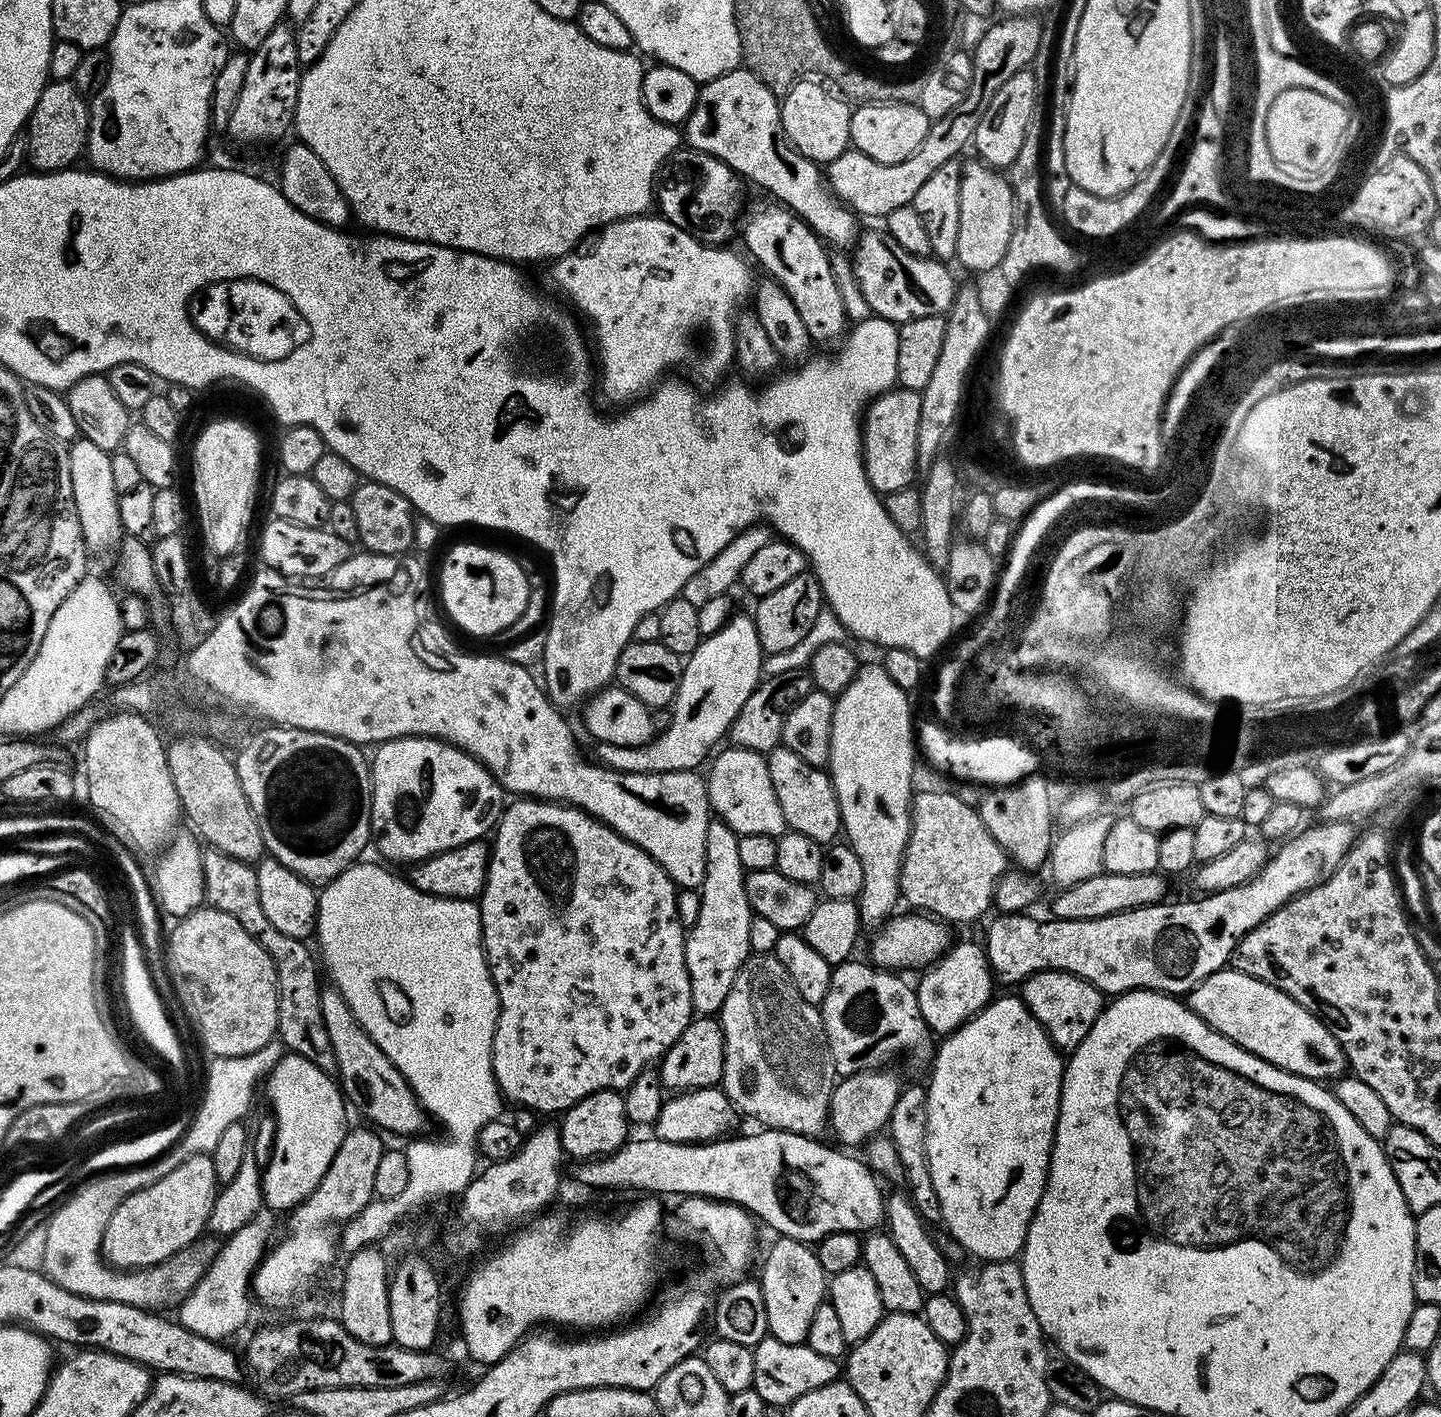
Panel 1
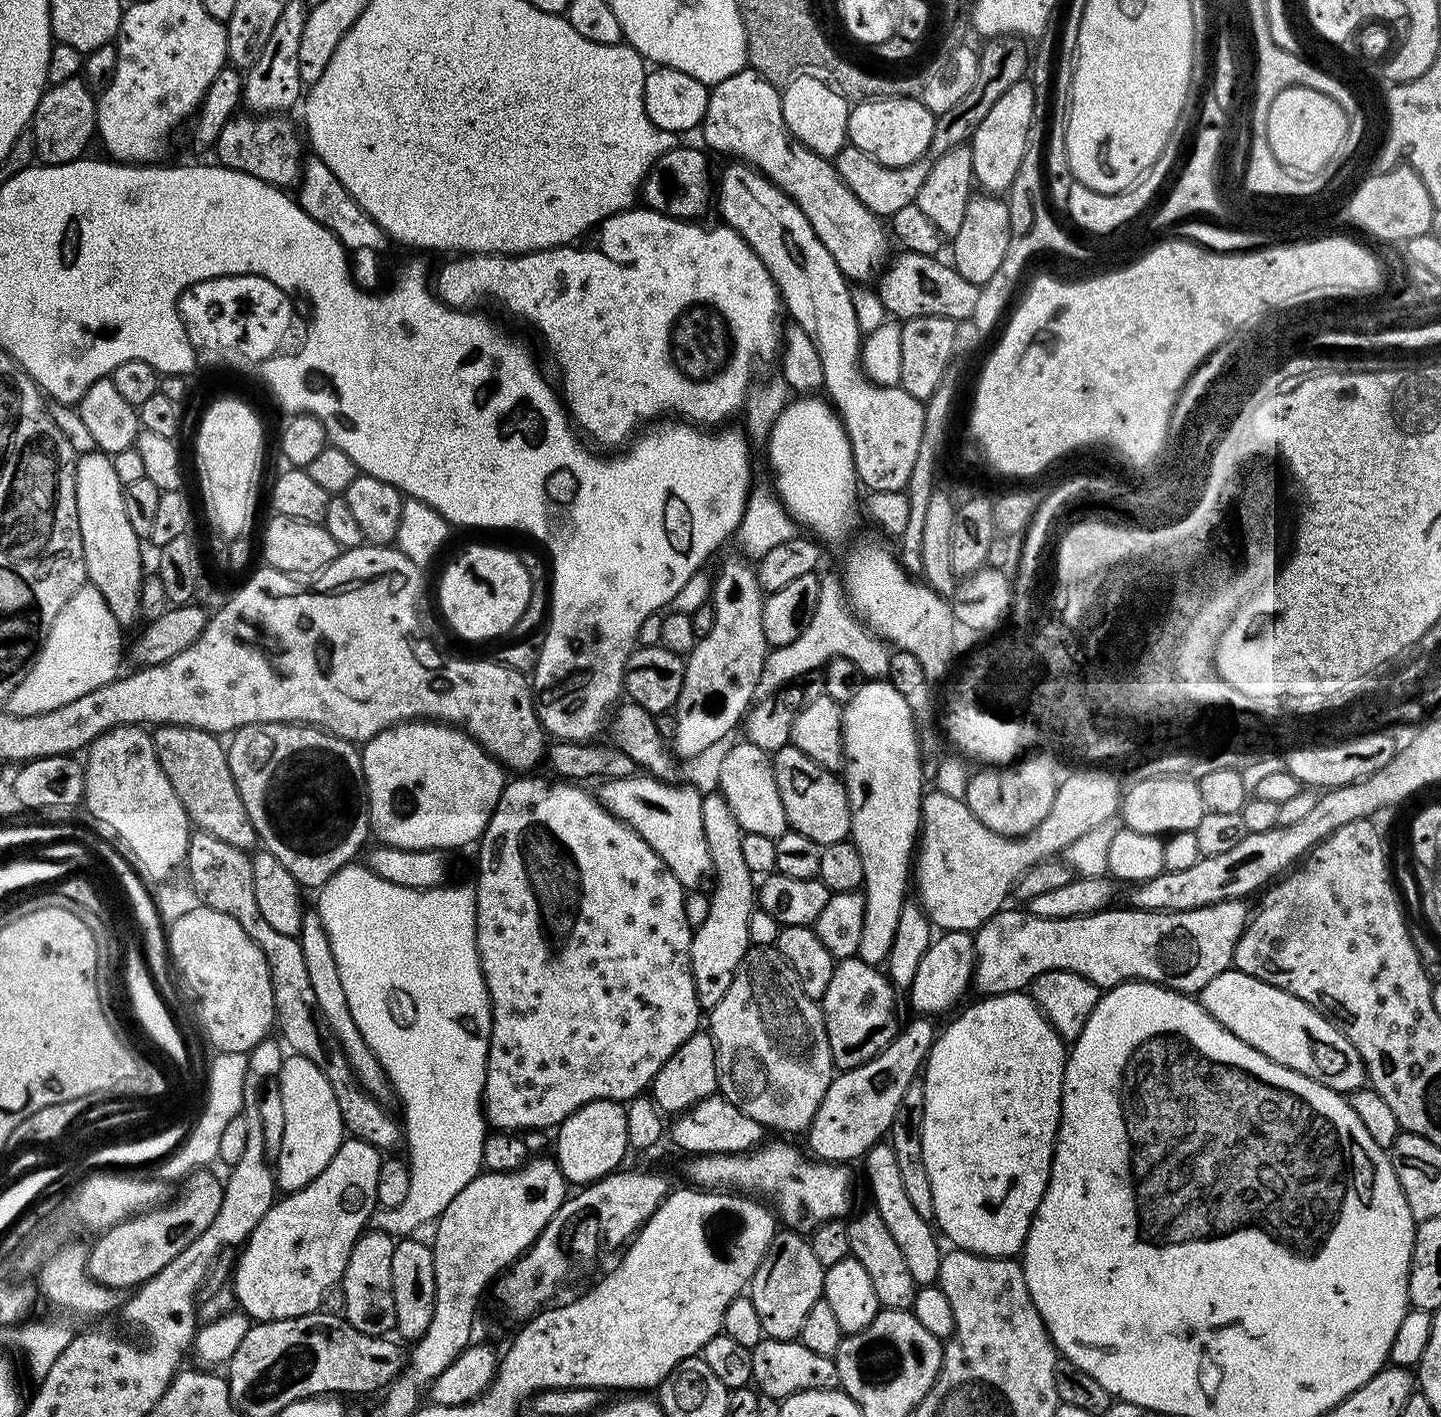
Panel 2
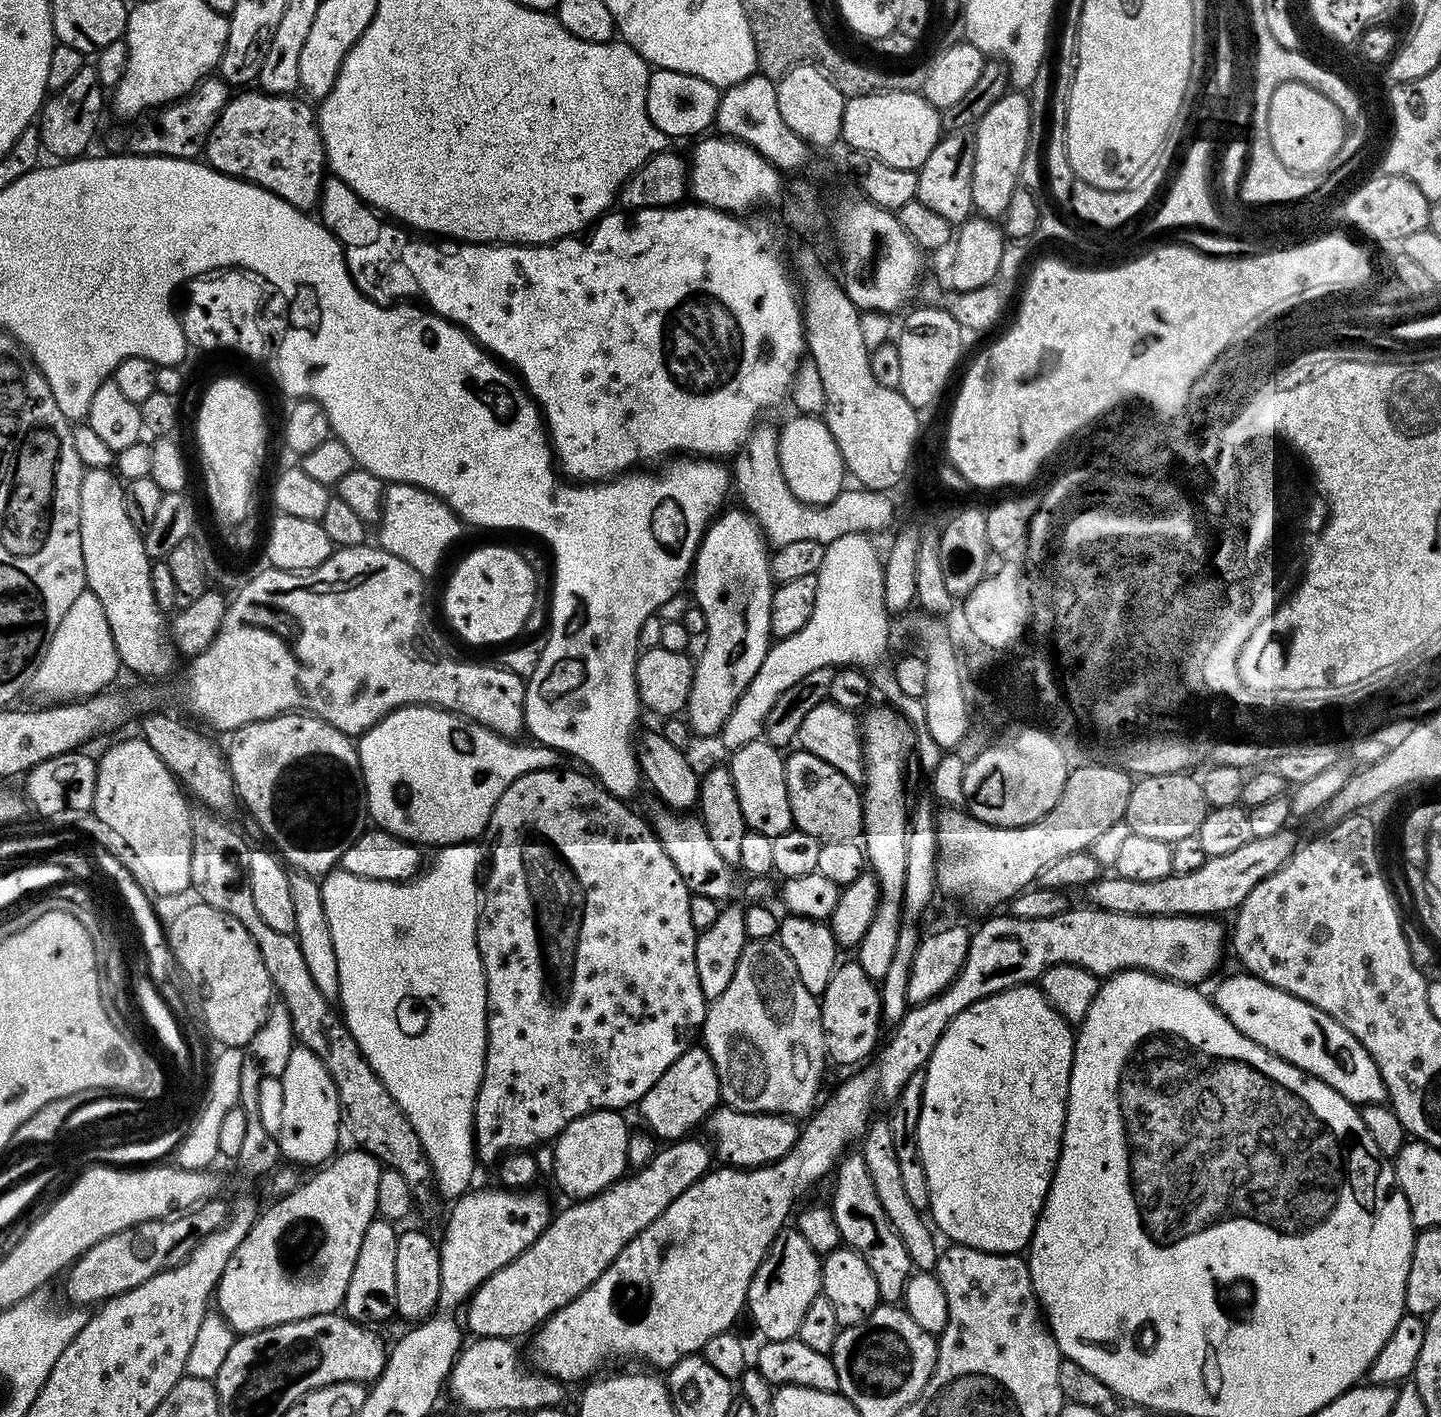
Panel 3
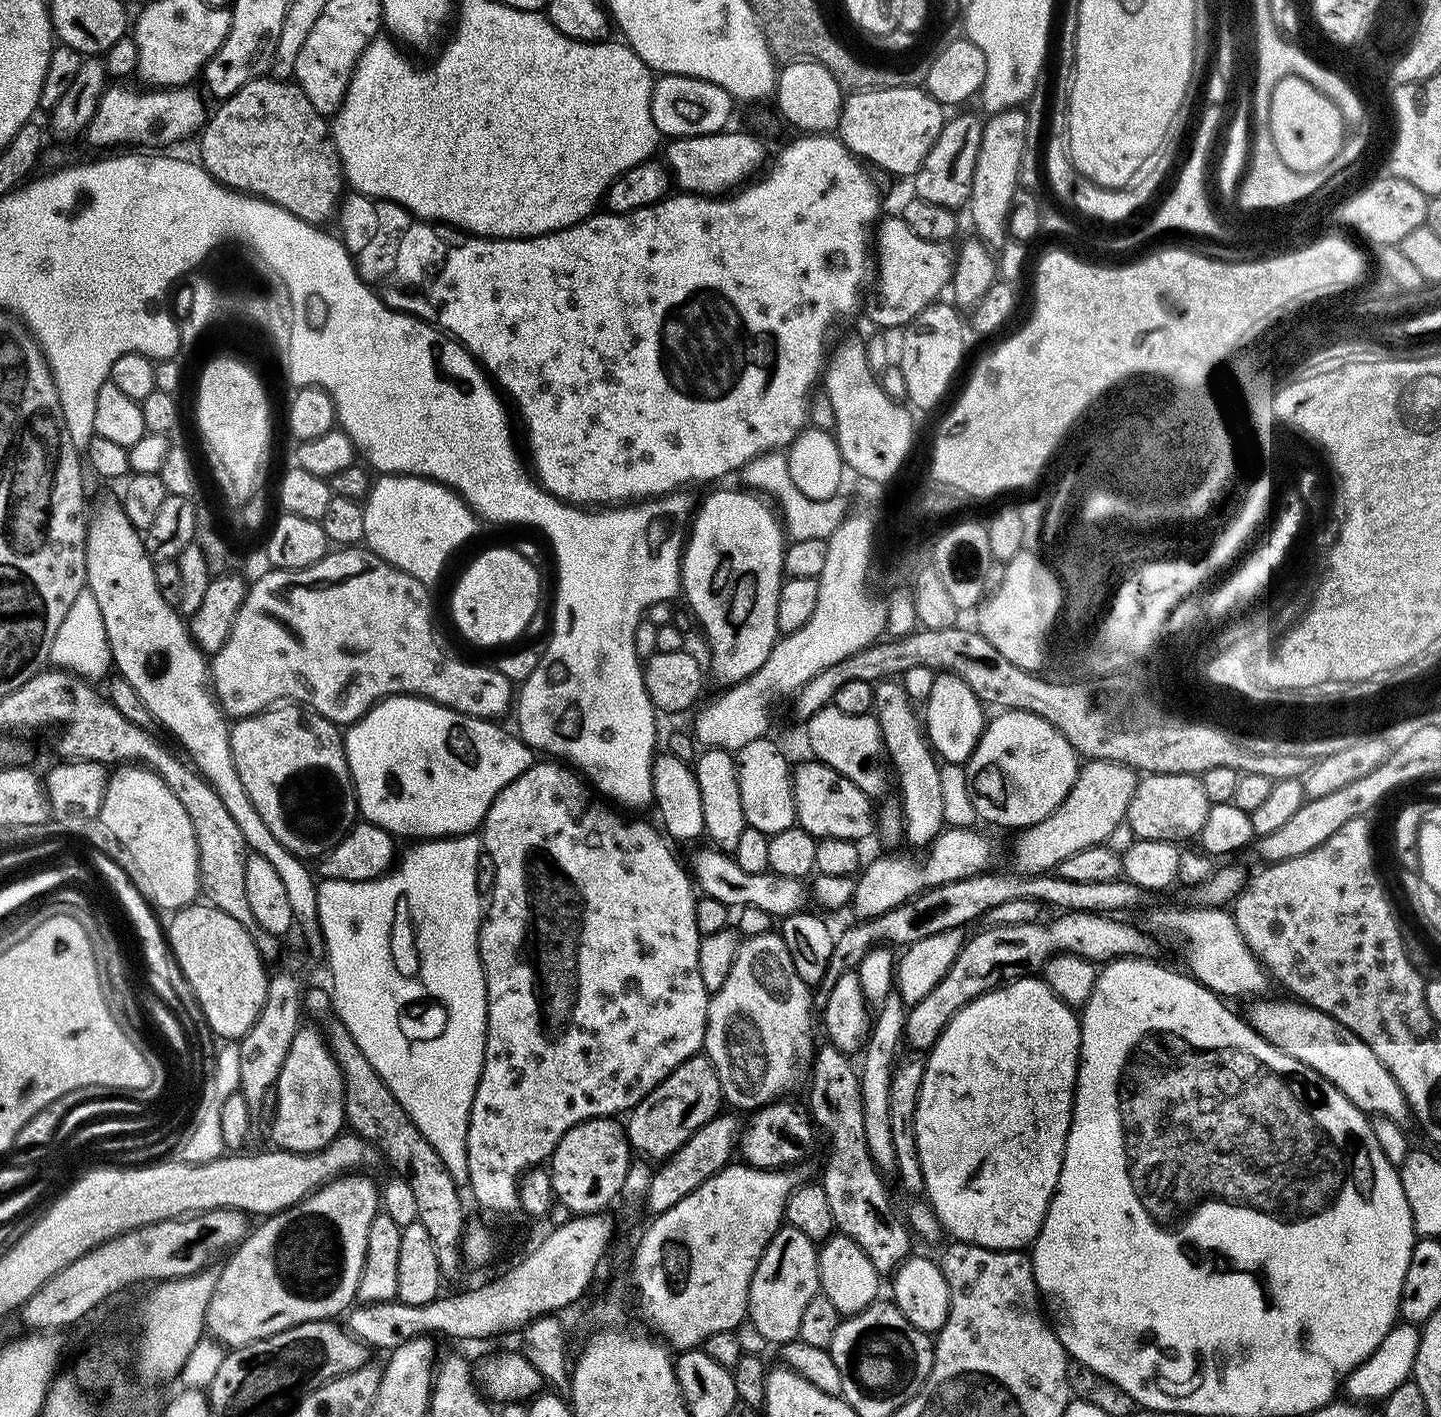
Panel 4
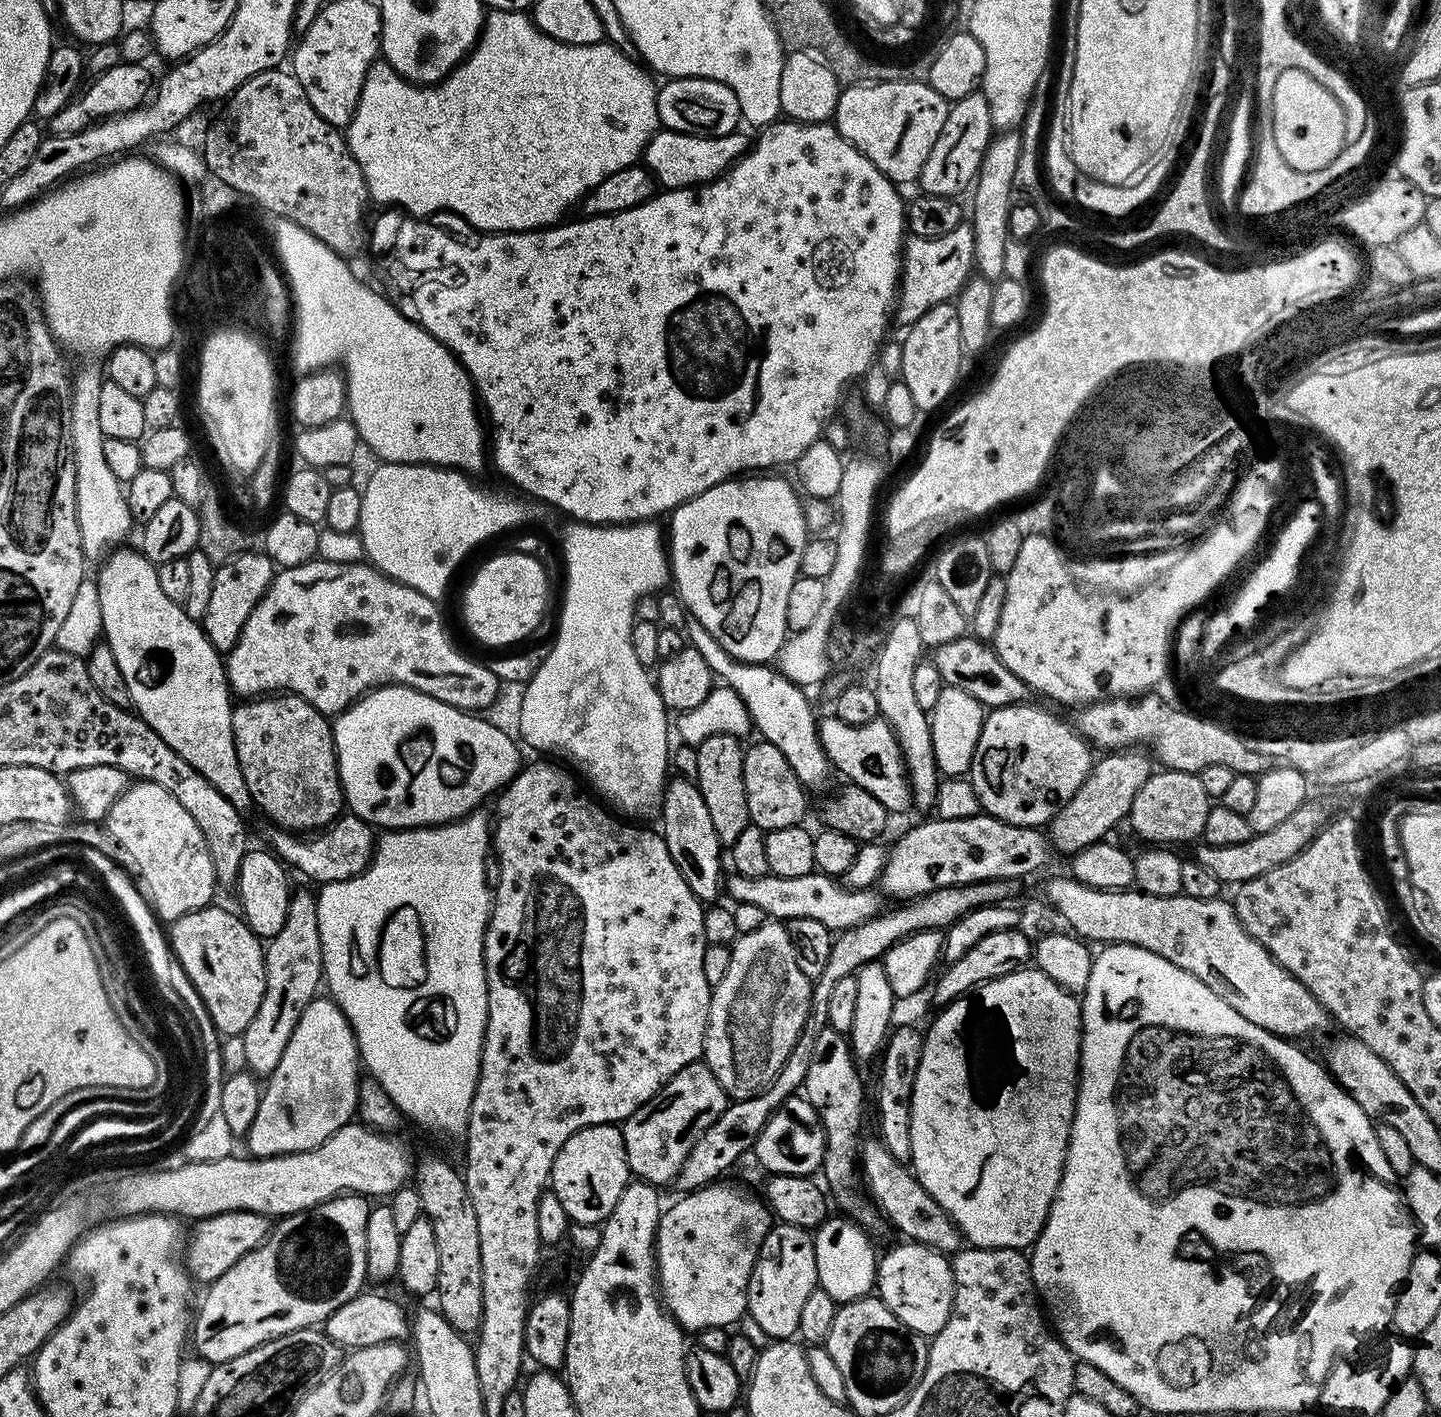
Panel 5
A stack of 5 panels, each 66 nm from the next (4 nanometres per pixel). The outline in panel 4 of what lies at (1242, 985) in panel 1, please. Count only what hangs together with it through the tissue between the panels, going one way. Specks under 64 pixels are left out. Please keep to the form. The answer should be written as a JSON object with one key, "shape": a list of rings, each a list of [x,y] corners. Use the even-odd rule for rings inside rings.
{"shape":[[[1260,998],[1253,1003],[1257,1004],[1246,1012],[1246,1019],[1258,1035],[1266,1038],[1266,1042],[1290,1054],[1290,1058],[1298,1058],[1298,1062],[1310,1066],[1319,1076],[1329,1080],[1359,1112],[1369,1117],[1385,1116],[1403,1125],[1409,1123],[1406,1096],[1398,1082],[1394,1082],[1390,1070],[1382,1066],[1378,1054],[1374,1054],[1362,1038],[1346,1030],[1346,1026],[1332,1016],[1306,1004],[1264,999],[1268,998]]]}

